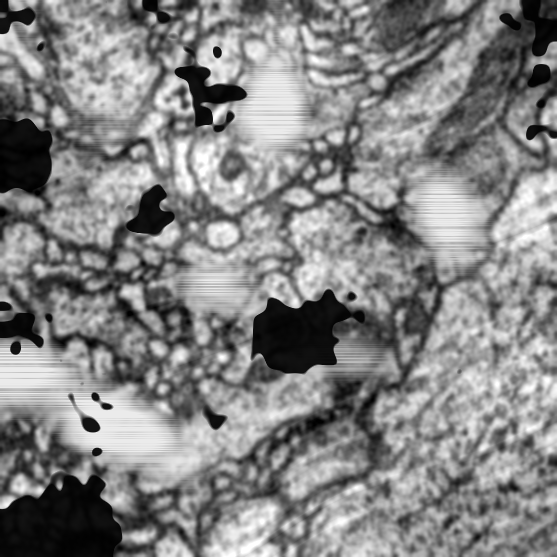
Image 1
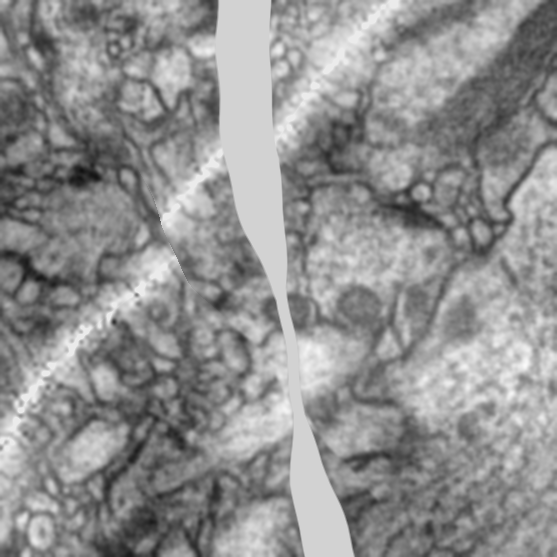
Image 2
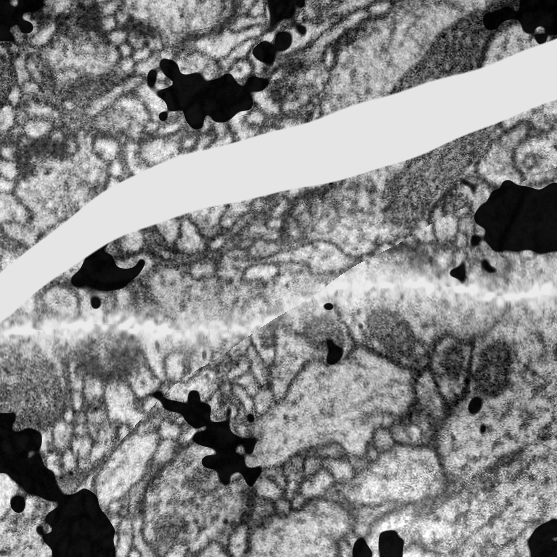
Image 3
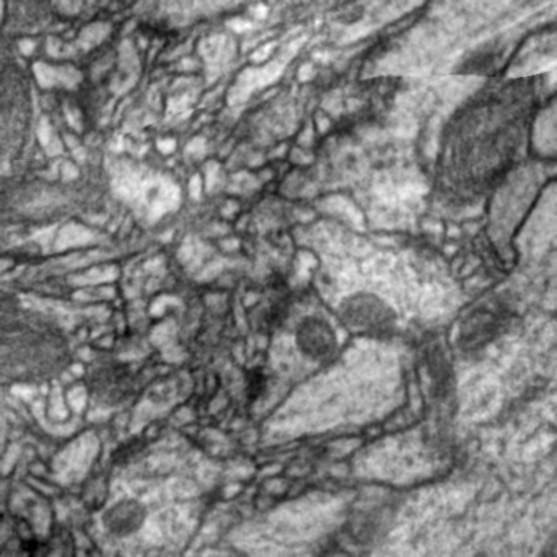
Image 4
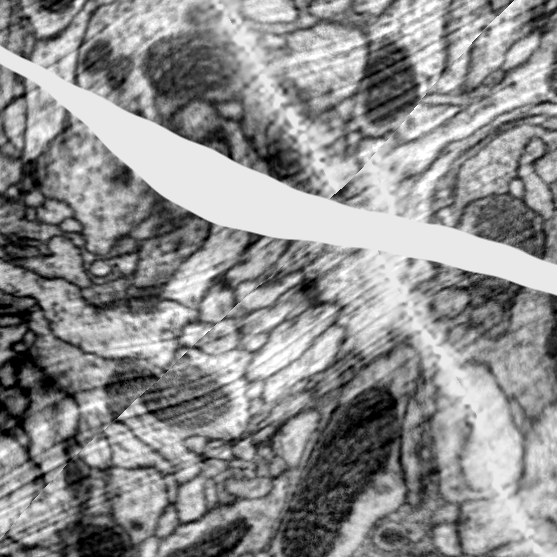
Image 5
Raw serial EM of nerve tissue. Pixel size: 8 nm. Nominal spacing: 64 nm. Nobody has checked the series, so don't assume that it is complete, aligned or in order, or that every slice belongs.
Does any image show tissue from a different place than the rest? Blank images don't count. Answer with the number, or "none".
5

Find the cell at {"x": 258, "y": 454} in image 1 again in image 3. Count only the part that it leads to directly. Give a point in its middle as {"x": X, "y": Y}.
{"x": 294, "y": 472}

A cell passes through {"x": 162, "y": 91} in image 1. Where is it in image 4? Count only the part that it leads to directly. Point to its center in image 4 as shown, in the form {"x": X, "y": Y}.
{"x": 184, "y": 94}

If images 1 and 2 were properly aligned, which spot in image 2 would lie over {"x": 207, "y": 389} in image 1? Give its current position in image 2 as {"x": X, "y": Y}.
{"x": 216, "y": 399}

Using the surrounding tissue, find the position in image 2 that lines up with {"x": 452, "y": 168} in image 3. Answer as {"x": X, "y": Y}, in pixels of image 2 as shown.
{"x": 506, "y": 101}

